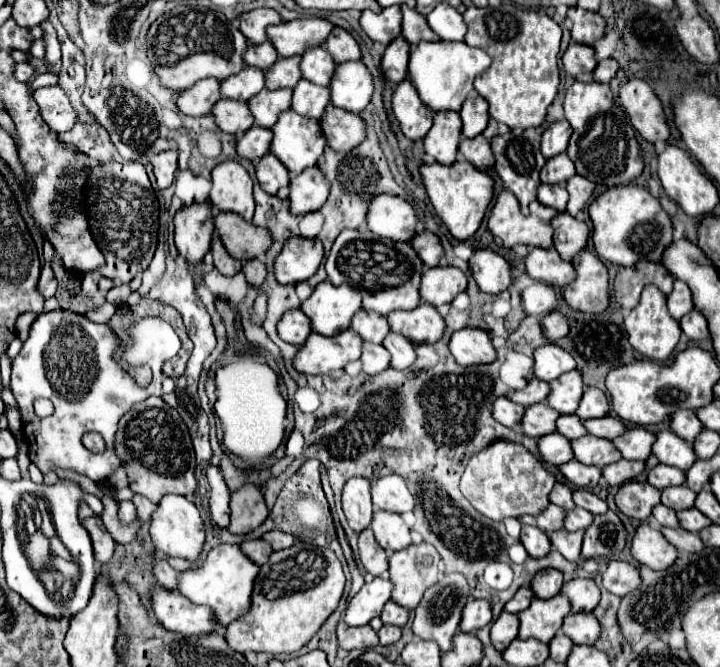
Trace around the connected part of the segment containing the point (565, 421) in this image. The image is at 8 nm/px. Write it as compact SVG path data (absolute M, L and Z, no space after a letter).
M559 415L557 419L557 433L561 433L567 439L579 439L583 437L587 431L581 423L581 419L577 415Z

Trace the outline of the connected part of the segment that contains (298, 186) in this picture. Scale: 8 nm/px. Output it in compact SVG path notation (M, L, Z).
M309 167L289 183L289 211L291 215L305 215L317 211L329 195L329 183L319 167Z

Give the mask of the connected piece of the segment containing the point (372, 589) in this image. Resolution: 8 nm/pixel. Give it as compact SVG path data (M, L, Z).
M375 577L371 583L365 583L361 591L349 601L343 621L351 627L367 625L373 617L379 617L383 605L391 599L391 581Z

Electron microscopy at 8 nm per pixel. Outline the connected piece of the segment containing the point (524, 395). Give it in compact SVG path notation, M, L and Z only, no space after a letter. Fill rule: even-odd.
M535 377L535 379L531 379L527 383L525 389L511 393L509 399L515 401L515 403L519 403L519 405L523 405L523 407L529 407L529 405L535 405L535 403L545 401L547 395L549 395L549 383Z

